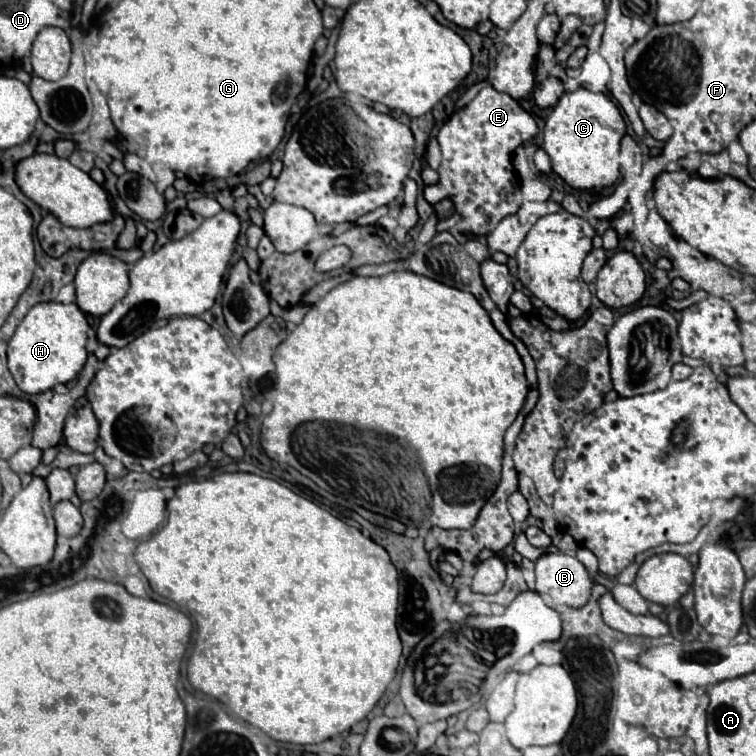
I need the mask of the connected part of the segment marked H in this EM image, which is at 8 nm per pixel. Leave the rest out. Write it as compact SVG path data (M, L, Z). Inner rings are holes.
M35 304L19 322L7 348L7 364L17 386L25 394L39 394L51 390L55 384L73 380L87 360L87 330L89 322L77 304Z

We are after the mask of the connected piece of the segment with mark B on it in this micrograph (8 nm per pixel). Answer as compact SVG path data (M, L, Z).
M543 554L535 562L537 592L549 594L555 604L581 608L591 598L591 576L585 566L569 554Z

